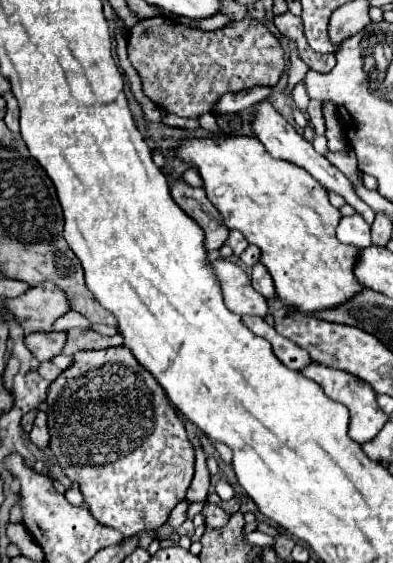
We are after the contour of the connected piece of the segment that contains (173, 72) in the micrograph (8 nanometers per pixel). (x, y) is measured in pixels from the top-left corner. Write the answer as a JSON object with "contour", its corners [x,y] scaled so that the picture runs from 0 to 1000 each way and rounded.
{"contour":[[[425,30],[354,37],[323,66],[323,94],[349,123],[364,165],[455,208],[501,211],[573,165],[649,151],[700,151],[725,123],[725,91],[664,37],[623,30],[547,55],[445,41]]]}

